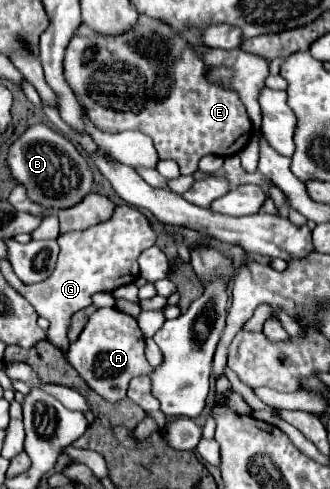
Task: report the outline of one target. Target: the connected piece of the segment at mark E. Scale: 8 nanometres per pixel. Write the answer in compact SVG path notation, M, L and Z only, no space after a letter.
M140 16L138 24L130 28L130 32L122 32L122 36L102 36L92 28L86 28L86 24L80 24L66 48L63 67L66 82L76 86L78 102L100 130L112 134L122 130L140 130L148 134L156 144L158 156L162 156L162 160L176 160L184 176L194 174L198 170L198 160L206 154L238 154L252 136L252 122L240 96L232 88L206 80L206 64L196 54L194 46L174 32L174 28L164 20Z

